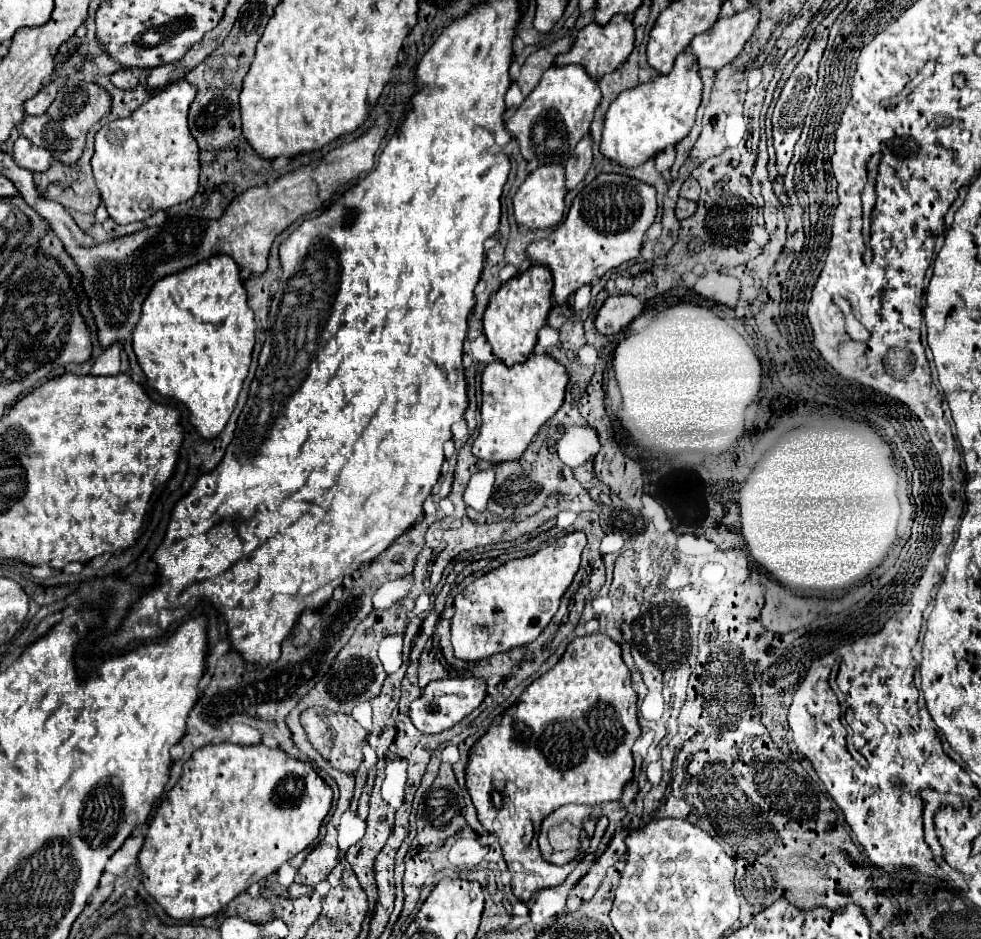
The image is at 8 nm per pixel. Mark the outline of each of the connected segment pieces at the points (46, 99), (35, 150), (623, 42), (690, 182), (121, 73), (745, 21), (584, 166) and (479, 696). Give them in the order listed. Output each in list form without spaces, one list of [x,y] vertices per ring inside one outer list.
[[[50,82],[50,84],[44,86],[44,88],[34,96],[34,98],[30,98],[30,100],[24,102],[24,112],[26,112],[26,114],[32,114],[32,116],[44,114],[44,112],[48,110],[48,106],[54,102],[56,92],[58,92],[56,84]]]
[[[20,136],[14,142],[14,152],[12,158],[18,166],[32,170],[32,172],[46,172],[50,166],[50,152],[46,152],[40,146],[34,146],[30,140],[26,140],[24,136]]]
[[[614,16],[606,26],[596,26],[594,22],[584,26],[582,30],[578,30],[578,34],[574,36],[574,44],[566,54],[558,54],[554,58],[554,66],[566,66],[566,64],[578,64],[584,66],[588,76],[592,78],[600,78],[602,74],[608,74],[610,70],[616,70],[618,64],[622,64],[628,54],[634,48],[634,26],[630,22],[630,18],[626,16]]]
[[[688,178],[684,184],[682,184],[682,190],[680,190],[680,196],[682,198],[688,198],[688,200],[698,200],[700,196],[700,184],[694,180],[694,178]]]
[[[126,68],[114,72],[114,74],[110,76],[110,80],[114,82],[114,86],[118,86],[118,88],[122,88],[122,90],[134,90],[134,88],[138,86],[136,74],[134,74],[132,70],[126,70]]]
[[[748,8],[730,18],[718,20],[708,32],[698,34],[688,50],[694,54],[698,68],[720,70],[730,64],[744,48],[758,24],[758,10]]]
[[[586,136],[582,138],[582,142],[578,142],[574,156],[566,162],[566,190],[572,190],[578,182],[582,182],[590,166],[592,166],[592,142],[590,136]]]
[[[448,678],[448,680],[434,680],[430,682],[422,696],[412,702],[410,718],[412,724],[424,734],[438,734],[448,730],[450,726],[458,724],[464,716],[468,716],[474,708],[482,704],[486,696],[486,682],[482,678]]]

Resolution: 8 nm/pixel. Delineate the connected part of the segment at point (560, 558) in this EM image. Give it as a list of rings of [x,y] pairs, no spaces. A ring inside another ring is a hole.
[[[572,532],[544,550],[506,562],[468,584],[454,598],[454,616],[450,628],[454,656],[472,662],[536,640],[556,614],[560,598],[572,584],[584,546],[586,536],[582,532]]]

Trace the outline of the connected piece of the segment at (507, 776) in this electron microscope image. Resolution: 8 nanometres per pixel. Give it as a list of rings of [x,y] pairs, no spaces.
[[[590,634],[590,636],[580,636],[580,638],[574,638],[564,656],[560,658],[560,662],[550,668],[546,674],[542,674],[538,680],[534,680],[524,692],[522,696],[518,698],[518,702],[514,706],[510,706],[504,714],[502,714],[502,720],[500,724],[494,724],[488,728],[488,732],[472,746],[470,750],[470,760],[468,760],[468,766],[466,766],[466,788],[468,788],[468,794],[476,806],[476,812],[478,812],[478,820],[480,824],[488,830],[488,832],[494,832],[494,836],[498,838],[500,846],[502,846],[502,852],[504,852],[504,860],[508,864],[508,870],[512,874],[512,892],[518,900],[522,902],[528,902],[538,890],[542,888],[552,888],[552,886],[558,886],[564,882],[566,874],[564,874],[564,866],[554,866],[550,862],[546,862],[538,850],[538,842],[536,842],[536,830],[540,828],[542,824],[542,818],[546,818],[552,810],[556,810],[558,806],[564,806],[564,804],[602,804],[602,802],[612,802],[612,800],[618,800],[622,796],[622,790],[626,786],[626,782],[632,780],[632,774],[634,774],[634,758],[632,758],[632,744],[636,742],[636,738],[640,736],[640,726],[638,726],[638,720],[636,720],[636,692],[632,690],[630,686],[630,670],[626,668],[626,664],[622,662],[622,652],[620,652],[620,646],[606,634]]]

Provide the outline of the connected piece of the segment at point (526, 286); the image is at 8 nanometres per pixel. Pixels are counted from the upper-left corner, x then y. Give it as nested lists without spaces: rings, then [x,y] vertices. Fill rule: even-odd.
[[[530,266],[526,272],[516,274],[510,282],[502,284],[502,288],[490,298],[490,304],[482,318],[484,334],[488,344],[492,346],[492,354],[506,366],[526,362],[530,352],[534,350],[538,330],[546,324],[548,312],[552,308],[550,286],[550,272],[544,266]]]

